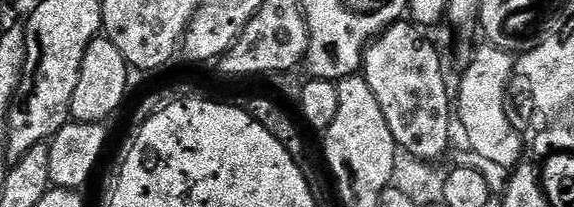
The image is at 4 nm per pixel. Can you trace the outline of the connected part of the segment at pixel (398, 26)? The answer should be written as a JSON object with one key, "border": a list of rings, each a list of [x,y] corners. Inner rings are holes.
{"border":[[[413,21],[391,23],[382,34],[370,40],[360,71],[366,76],[372,93],[376,93],[376,101],[384,109],[384,121],[388,121],[388,129],[392,129],[398,146],[420,159],[437,161],[450,145],[452,91],[446,88],[442,59],[425,34],[429,35]]]}

